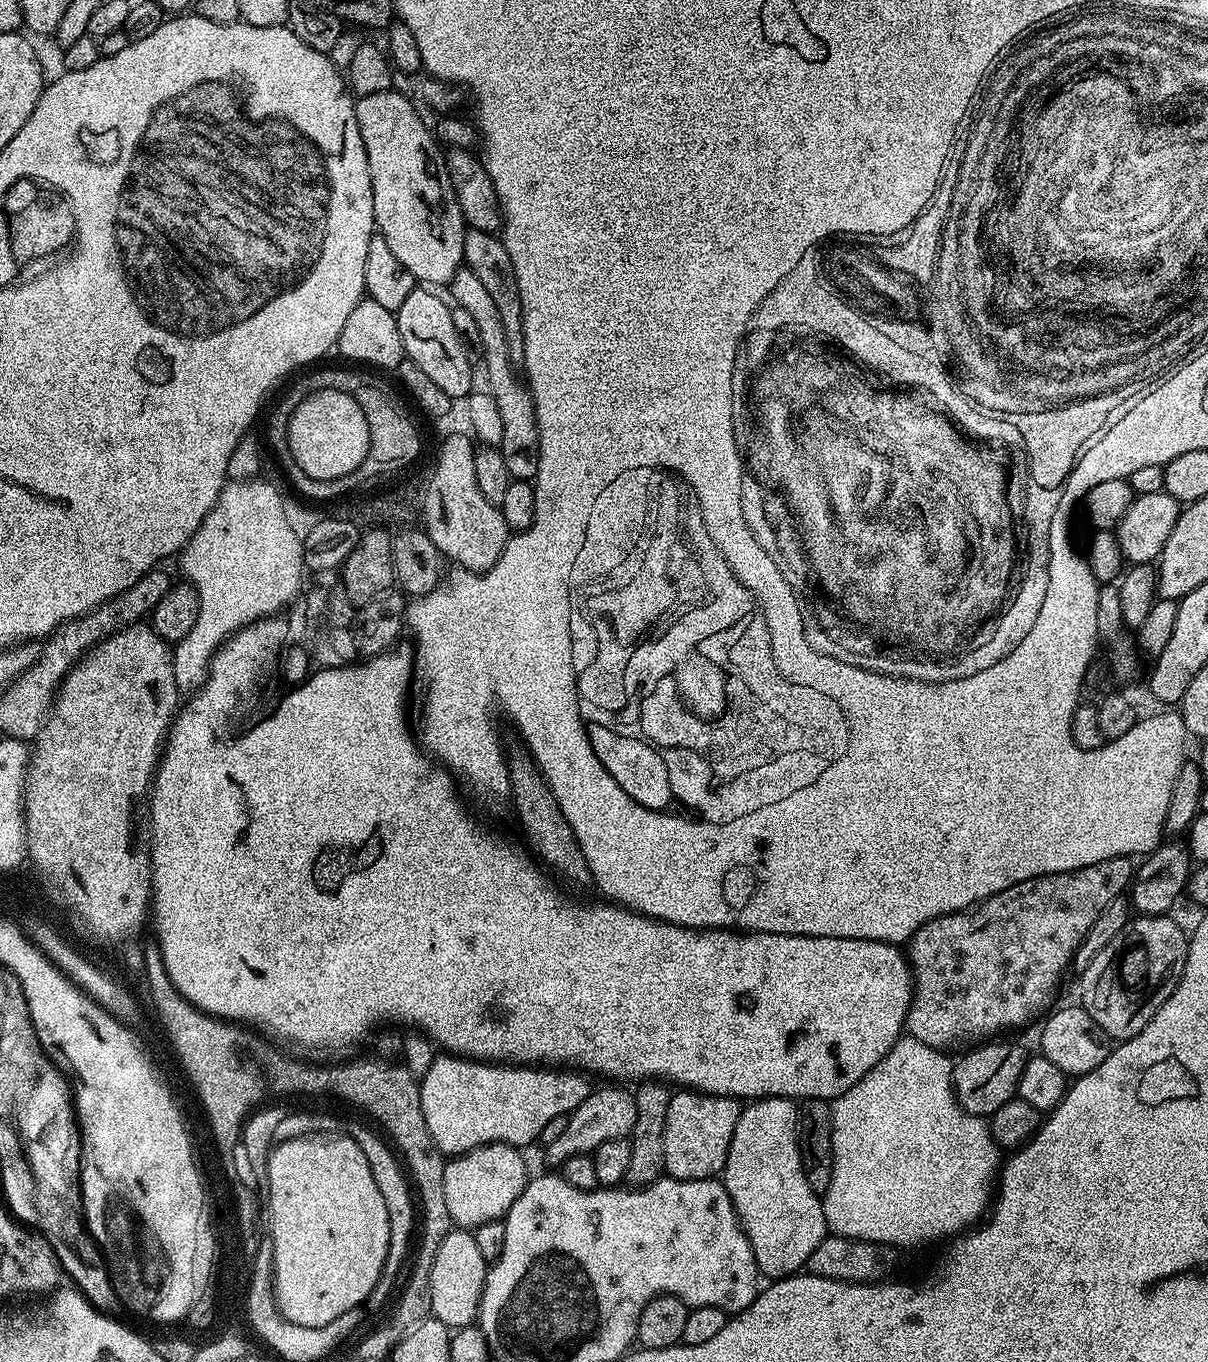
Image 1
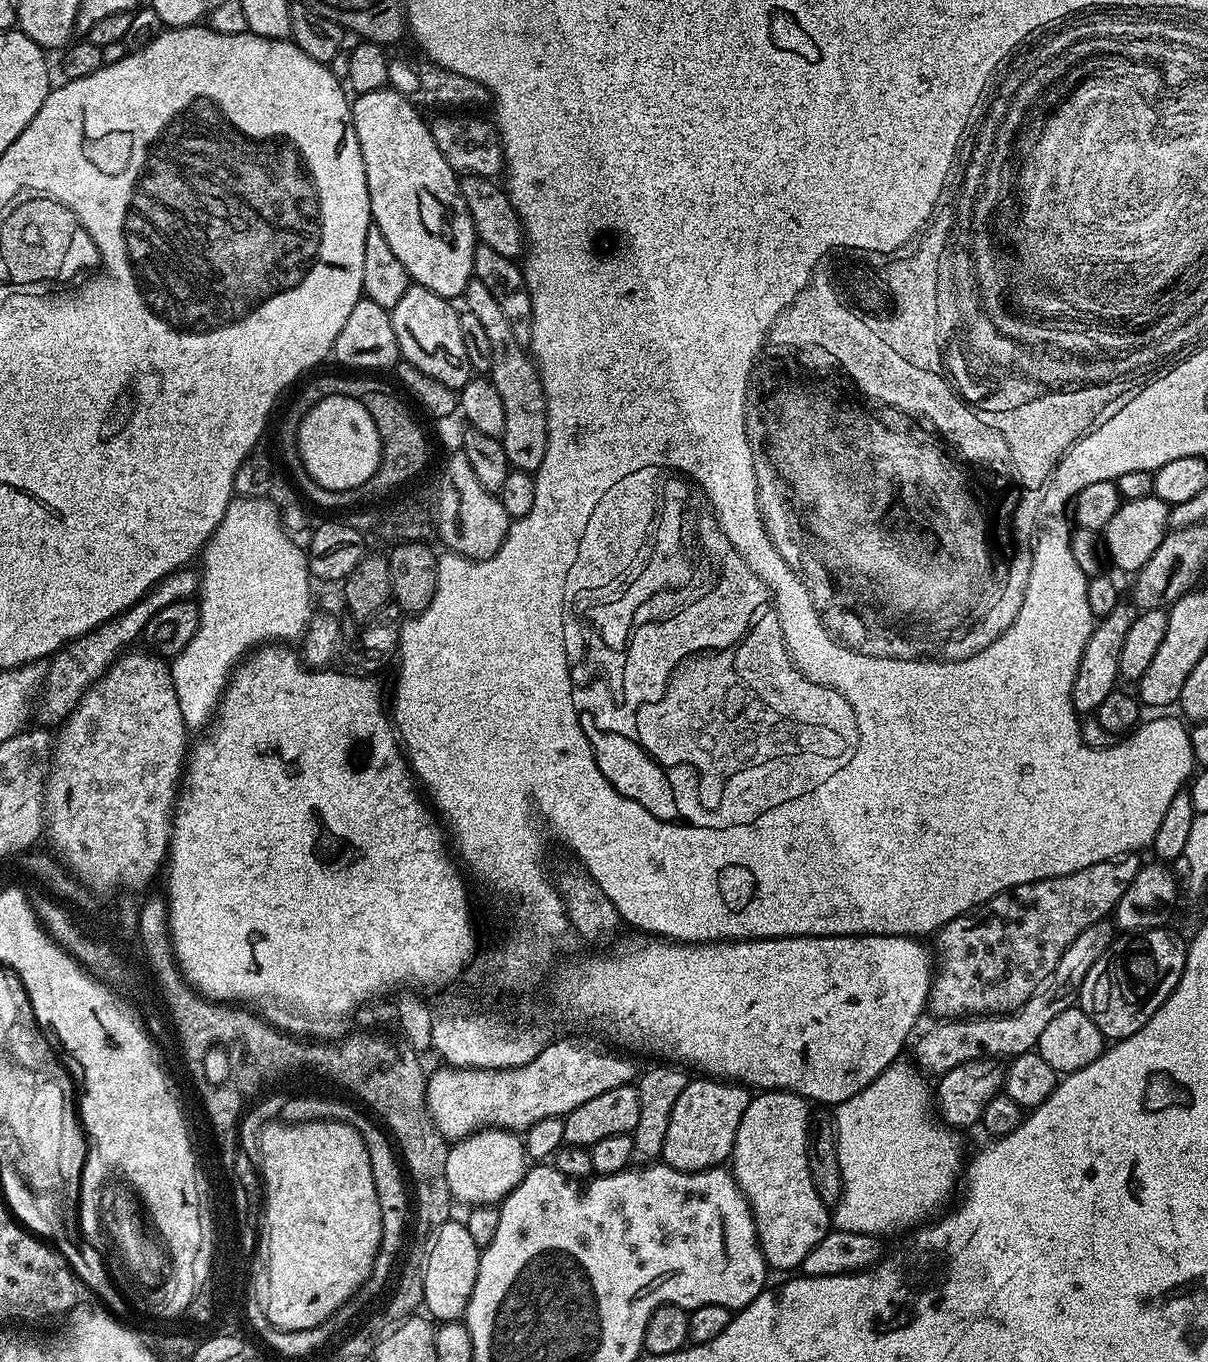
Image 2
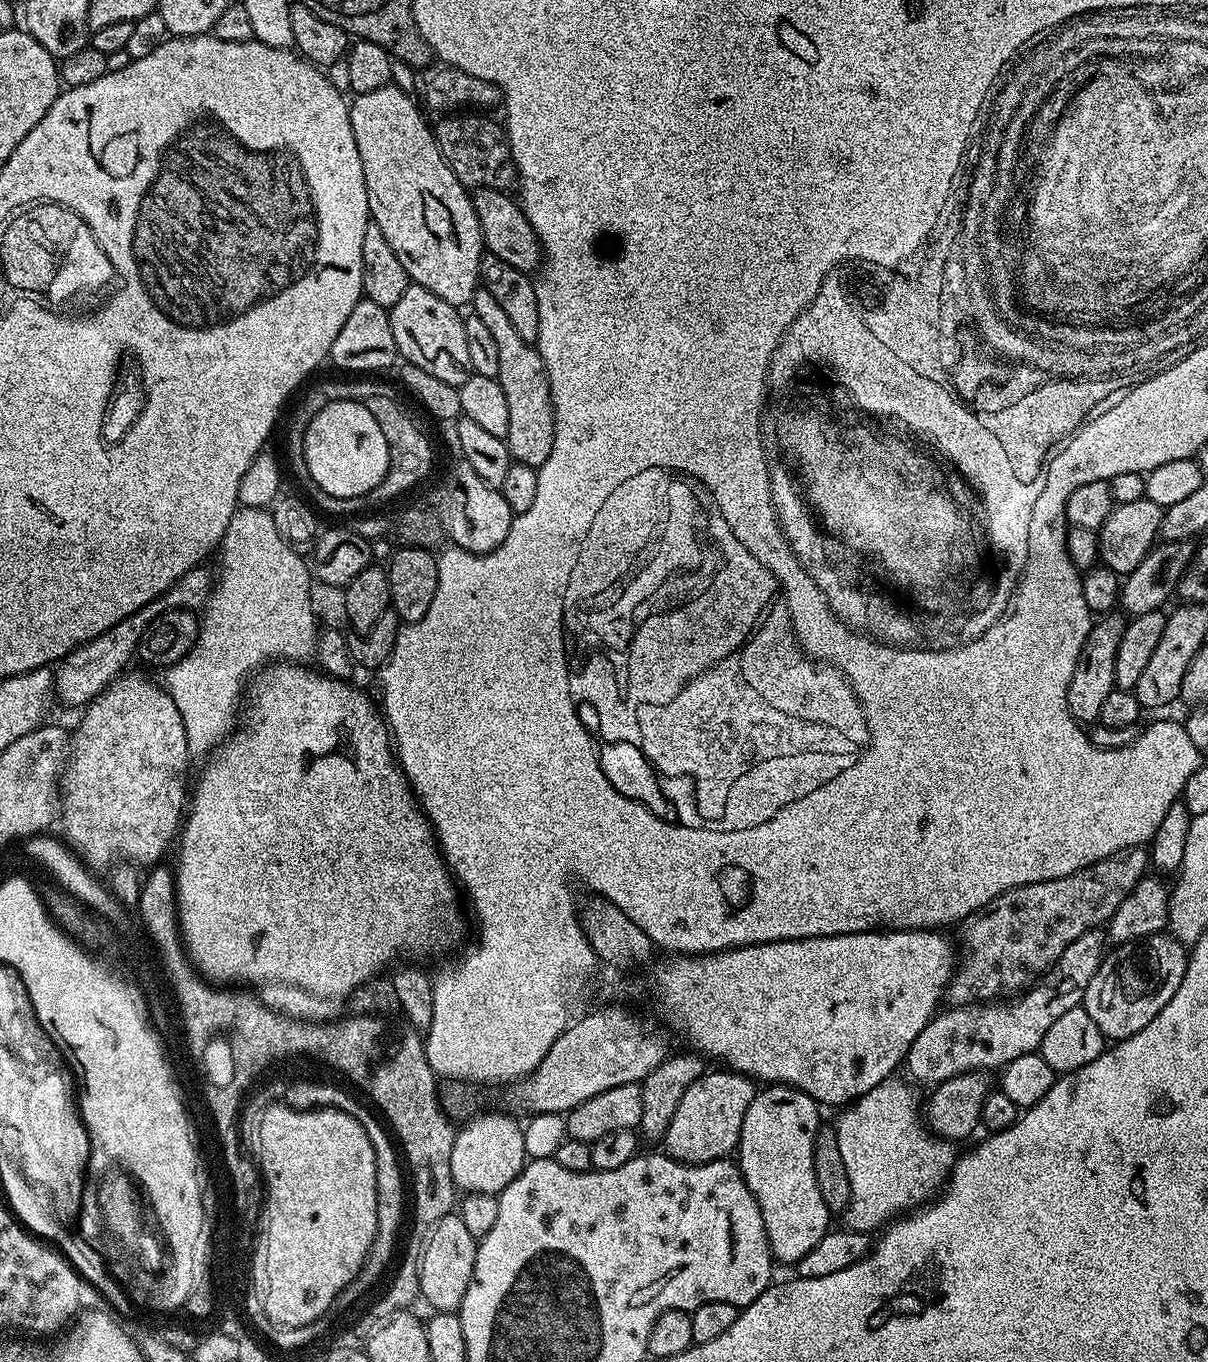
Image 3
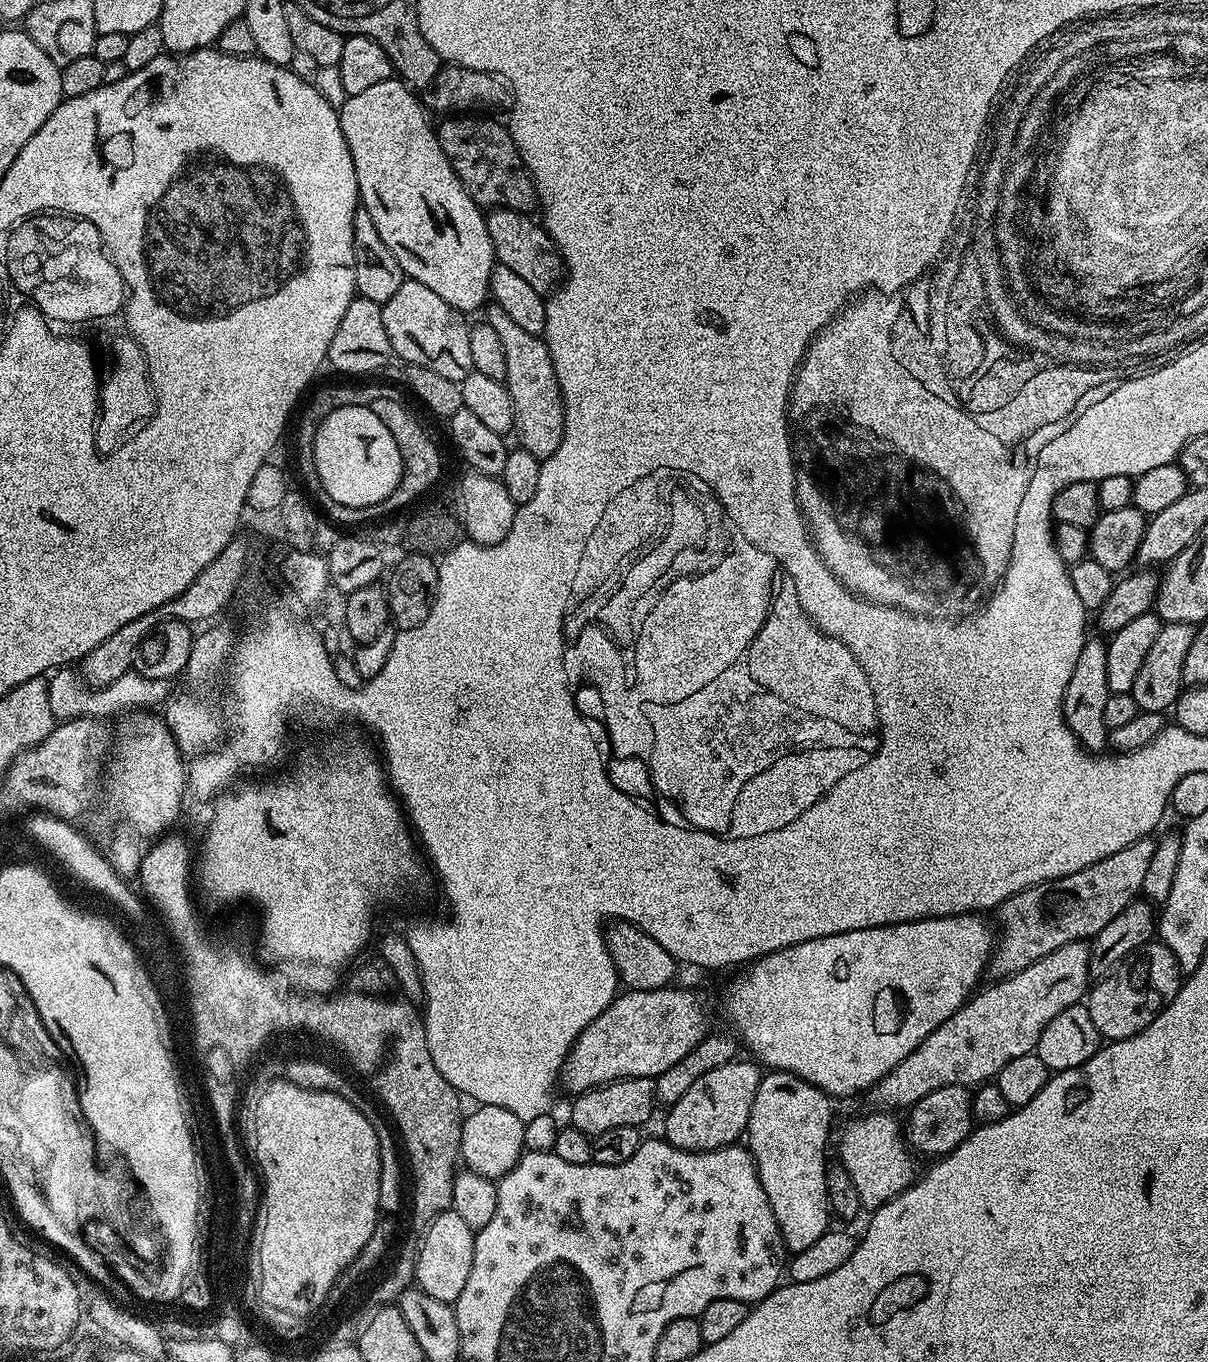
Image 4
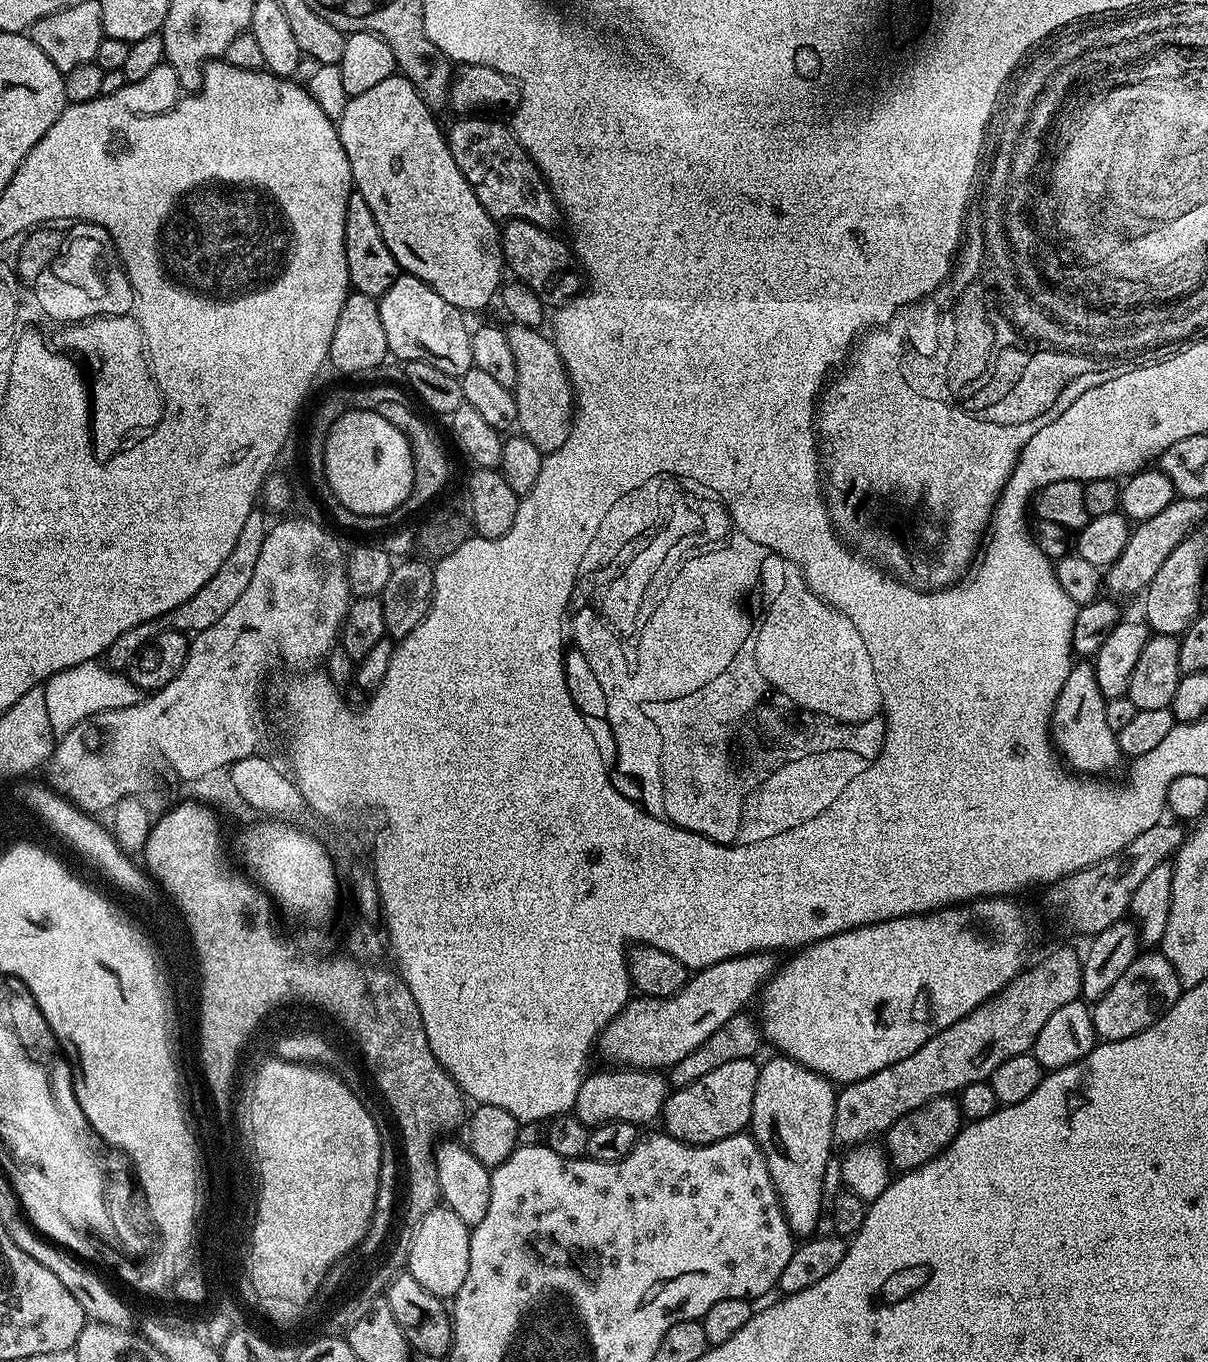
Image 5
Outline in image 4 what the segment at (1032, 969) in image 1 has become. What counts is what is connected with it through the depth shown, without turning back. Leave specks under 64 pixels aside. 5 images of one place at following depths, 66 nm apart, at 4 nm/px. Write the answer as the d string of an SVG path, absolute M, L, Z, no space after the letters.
M1145 838L1139 840L1130 846L1126 846L1122 850L1118 850L1118 854L1110 854L1110 858L1102 858L1102 862L1094 862L1086 870L1078 870L1074 874L1066 874L1062 878L1051 880L1045 884L1035 884L1034 886L1030 886L1026 890L1022 890L1018 894L1014 894L1010 898L1003 900L998 909L998 915L1000 915L1000 928L998 924L998 951L993 955L990 961L990 972L993 972L993 977L1007 978L1015 974L1015 972L1024 972L1026 966L1030 966L1034 962L1046 958L1046 954L1054 954L1054 950L1058 950L1070 942L1074 942L1075 940L1088 942L1095 938L1107 924L1114 922L1114 918L1118 918L1118 914L1122 914L1122 910L1126 910L1128 904L1132 903L1133 900L1141 895L1140 887L1142 886L1142 878L1146 878L1146 870L1150 867L1150 858L1153 857L1155 849L1155 839Z

